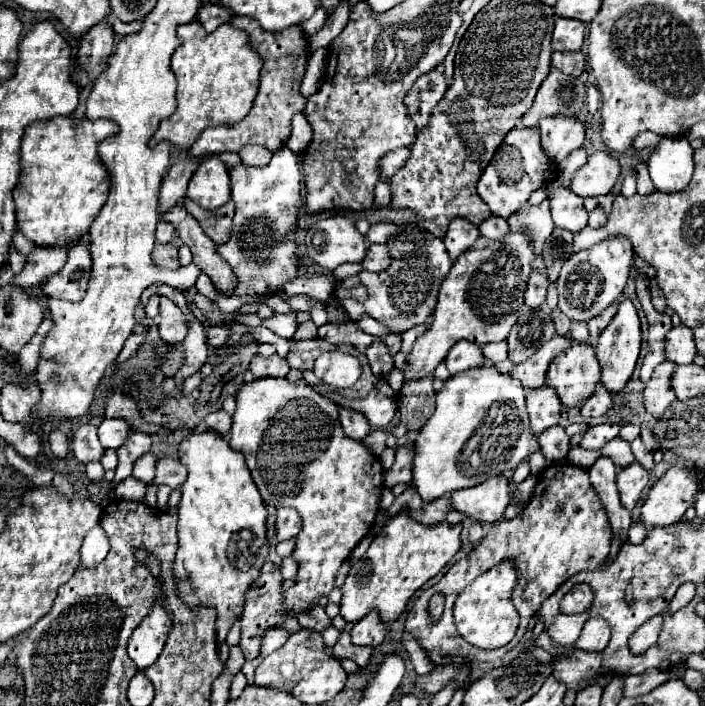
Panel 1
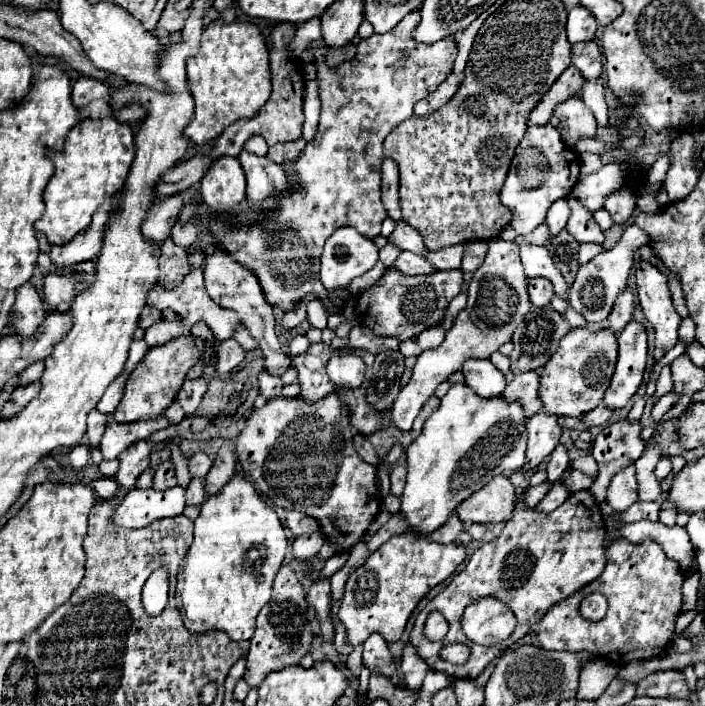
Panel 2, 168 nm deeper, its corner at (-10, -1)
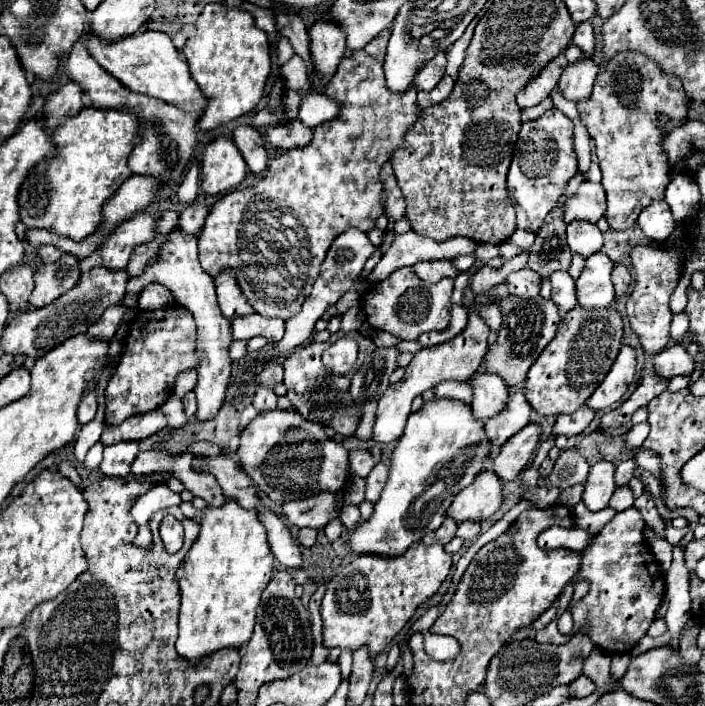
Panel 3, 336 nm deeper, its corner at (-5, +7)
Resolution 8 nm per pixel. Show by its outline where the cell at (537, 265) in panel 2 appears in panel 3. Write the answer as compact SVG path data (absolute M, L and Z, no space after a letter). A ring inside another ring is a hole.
M554 271L548 281L552 283L552 301L558 305L562 313L572 311L578 301L576 301L576 291L574 291L574 279L568 273Z

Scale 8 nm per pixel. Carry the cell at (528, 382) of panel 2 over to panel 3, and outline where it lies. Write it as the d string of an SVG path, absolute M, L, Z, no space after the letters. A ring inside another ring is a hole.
M518 389L508 395L506 407L500 413L484 421L486 433L492 441L492 451L490 451L492 459L498 455L500 447L530 421L530 413L532 405L526 401L524 389Z

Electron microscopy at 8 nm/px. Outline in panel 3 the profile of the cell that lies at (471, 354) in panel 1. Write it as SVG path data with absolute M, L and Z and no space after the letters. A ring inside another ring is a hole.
M480 369L470 377L468 383L472 385L472 391L474 391L474 397L472 397L474 417L486 419L504 407L506 397L508 397L508 387L502 381L502 377Z

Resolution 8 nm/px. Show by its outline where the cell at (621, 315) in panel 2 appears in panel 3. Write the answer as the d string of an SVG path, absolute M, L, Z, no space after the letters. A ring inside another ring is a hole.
M616 263L614 265L614 271L612 271L612 283L614 283L614 289L616 289L616 301L622 299L628 289L630 289L630 283L632 283L632 277L630 277L630 271L622 265L622 263Z

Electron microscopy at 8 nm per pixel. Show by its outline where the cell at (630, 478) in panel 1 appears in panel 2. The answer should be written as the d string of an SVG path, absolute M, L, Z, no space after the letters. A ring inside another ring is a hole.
M629 465L615 473L607 489L607 503L615 511L625 511L637 501L637 481L635 481L635 467Z

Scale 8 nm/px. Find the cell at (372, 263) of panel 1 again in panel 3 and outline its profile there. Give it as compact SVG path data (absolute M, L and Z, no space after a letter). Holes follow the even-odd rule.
M418 261L418 265L412 265L414 273L418 273L424 281L440 281L442 277L456 277L456 269L450 261Z

